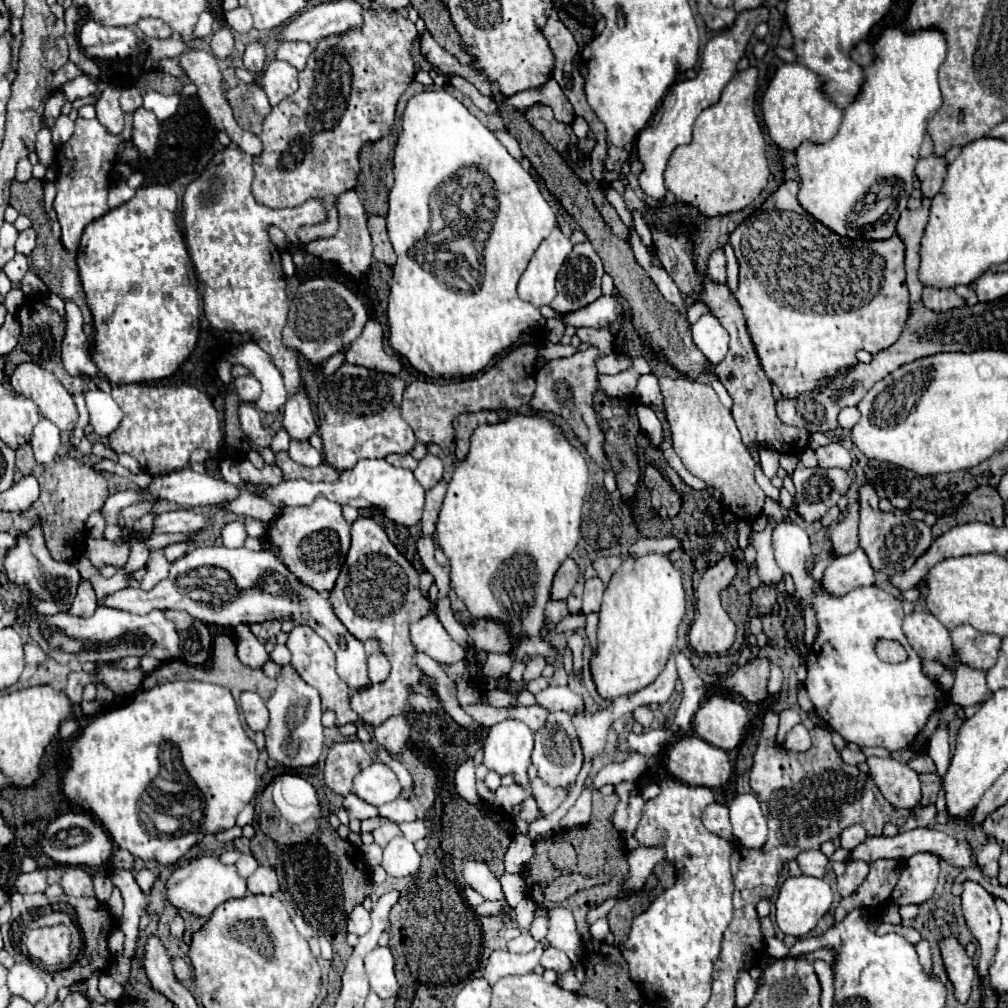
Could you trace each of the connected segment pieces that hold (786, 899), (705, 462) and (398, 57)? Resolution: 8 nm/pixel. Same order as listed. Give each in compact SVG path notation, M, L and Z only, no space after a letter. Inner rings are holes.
M798 876L798 878L786 878L780 886L780 894L776 900L776 924L784 934L790 934L794 938L804 938L810 930L816 928L818 920L830 910L832 904L832 888L822 878L812 876Z
M660 378L664 406L668 412L674 450L686 470L722 494L724 506L742 520L756 520L762 514L766 494L754 480L754 458L740 440L730 410L722 406L712 386L686 378Z
M368 8L360 28L352 28L346 34L328 36L316 44L308 58L306 70L298 74L300 88L290 98L284 98L280 104L276 104L266 116L264 132L260 134L264 148L260 156L254 156L252 194L258 204L268 208L294 208L310 198L324 200L328 206L328 220L316 226L302 226L300 240L304 244L334 236L338 232L336 198L356 186L360 174L358 154L362 146L366 142L376 142L382 136L388 136L392 130L396 102L414 80L414 62L410 50L416 36L416 26L400 12L380 12L378 8Z

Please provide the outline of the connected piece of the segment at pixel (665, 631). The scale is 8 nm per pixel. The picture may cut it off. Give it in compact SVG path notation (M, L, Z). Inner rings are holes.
M666 554L628 558L612 576L600 610L598 644L590 656L590 672L604 700L634 694L656 680L676 644L676 630L684 616L680 572Z

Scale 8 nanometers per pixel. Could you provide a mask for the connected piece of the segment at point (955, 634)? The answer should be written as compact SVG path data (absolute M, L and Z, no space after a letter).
M968 624L956 626L952 630L952 642L956 646L956 654L960 662L982 670L990 670L996 664L1002 646L1000 636L980 632Z

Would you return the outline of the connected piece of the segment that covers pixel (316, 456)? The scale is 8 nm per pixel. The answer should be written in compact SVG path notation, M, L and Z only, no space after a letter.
M292 440L288 454L290 454L290 458L292 458L294 462L304 464L304 466L310 466L310 468L314 468L314 466L318 466L318 464L322 462L320 452L314 450L314 448L310 446L310 442L294 442L294 440Z

